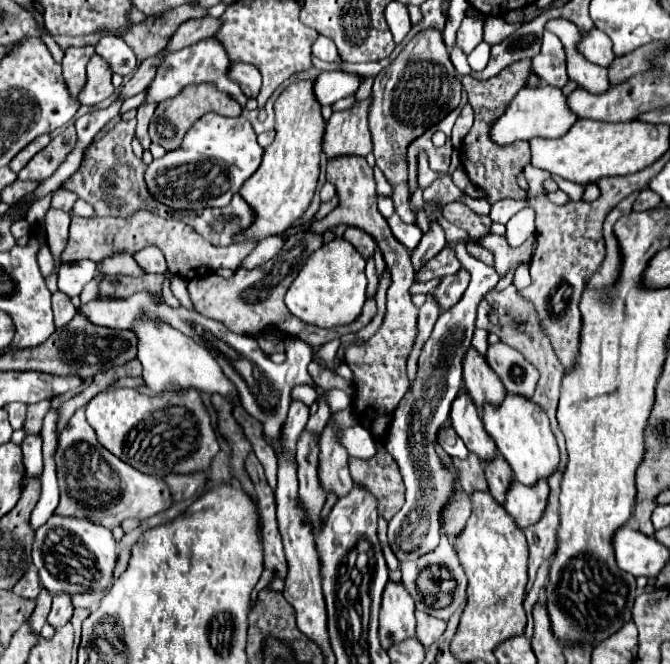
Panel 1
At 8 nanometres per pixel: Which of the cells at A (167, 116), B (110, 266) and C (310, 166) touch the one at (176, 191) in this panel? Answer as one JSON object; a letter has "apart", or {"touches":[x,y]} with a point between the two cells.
{"A":{"touches":[197,120]},"B":"apart","C":{"touches":[254,172]}}

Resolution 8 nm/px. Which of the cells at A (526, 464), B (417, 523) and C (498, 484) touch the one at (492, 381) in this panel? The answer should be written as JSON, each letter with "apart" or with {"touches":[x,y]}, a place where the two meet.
{"A":{"touches":[494,405]},"B":{"touches":[462,365]},"C":"apart"}

